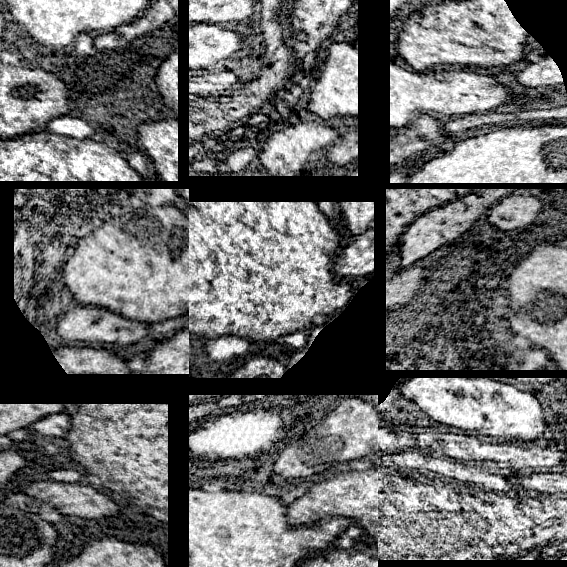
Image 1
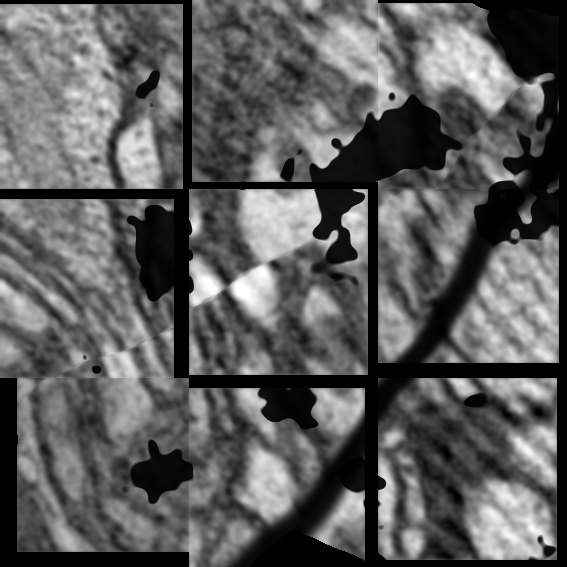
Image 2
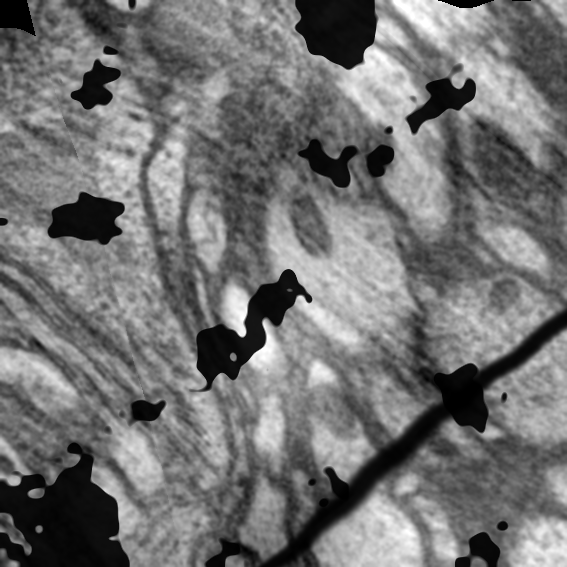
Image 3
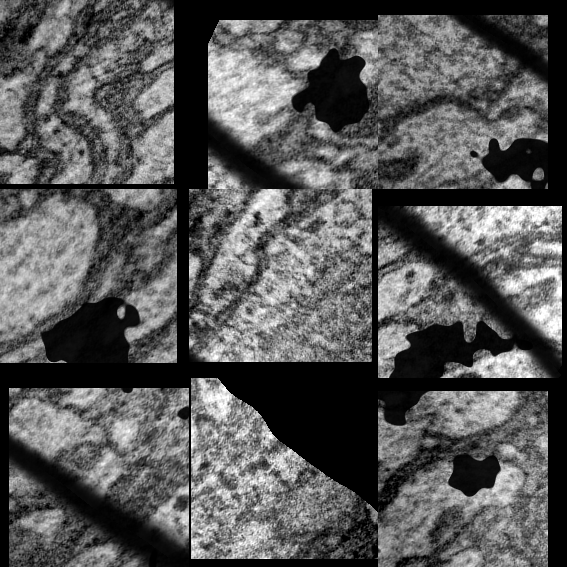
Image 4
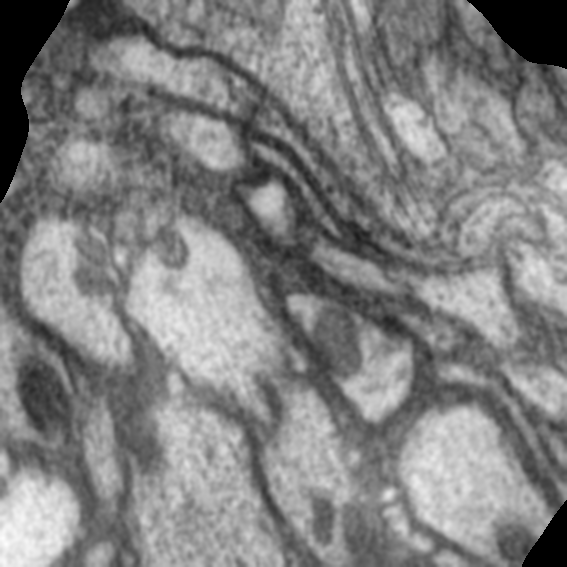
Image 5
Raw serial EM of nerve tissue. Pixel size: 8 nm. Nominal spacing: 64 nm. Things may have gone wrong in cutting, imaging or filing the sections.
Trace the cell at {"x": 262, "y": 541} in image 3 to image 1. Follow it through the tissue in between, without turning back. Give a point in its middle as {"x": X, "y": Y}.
{"x": 352, "y": 79}

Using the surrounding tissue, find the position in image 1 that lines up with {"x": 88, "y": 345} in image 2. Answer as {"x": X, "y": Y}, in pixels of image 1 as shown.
{"x": 565, "y": 453}

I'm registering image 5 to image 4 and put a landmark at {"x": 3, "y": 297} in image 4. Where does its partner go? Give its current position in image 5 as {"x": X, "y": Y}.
{"x": 483, "y": 488}

